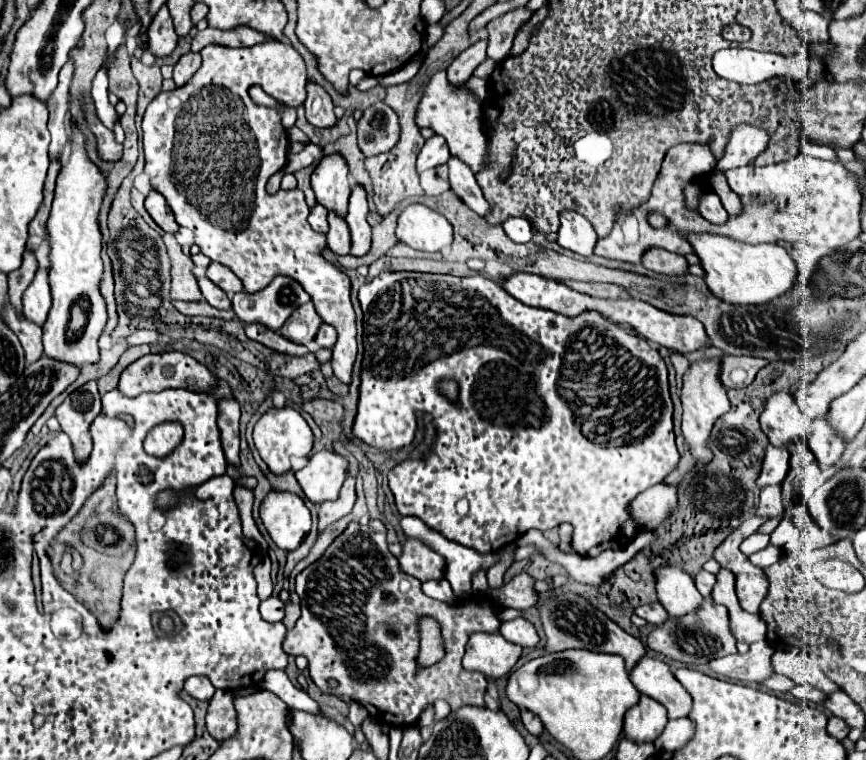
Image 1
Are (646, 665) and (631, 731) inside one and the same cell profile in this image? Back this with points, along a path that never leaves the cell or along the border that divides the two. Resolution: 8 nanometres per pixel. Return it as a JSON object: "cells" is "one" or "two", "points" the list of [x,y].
{"cells":"two","points":[[640,695],[650,696],[651,698],[653,698],[653,700],[657,700],[657,702],[660,702],[667,709],[668,719]]}

